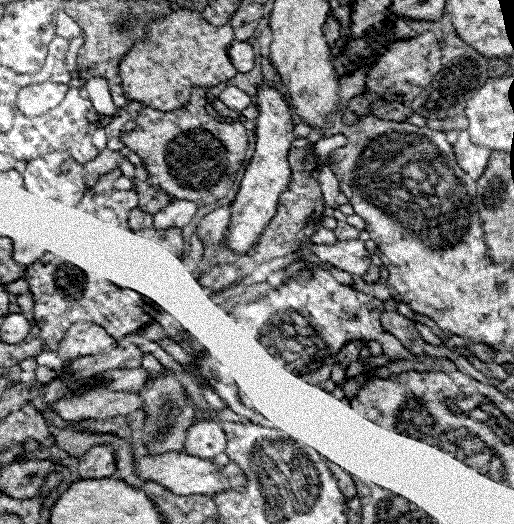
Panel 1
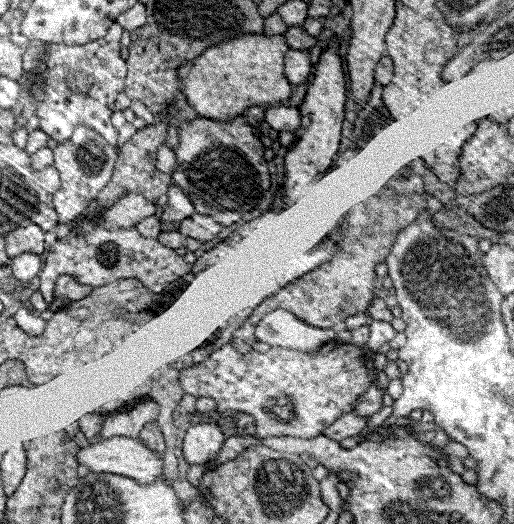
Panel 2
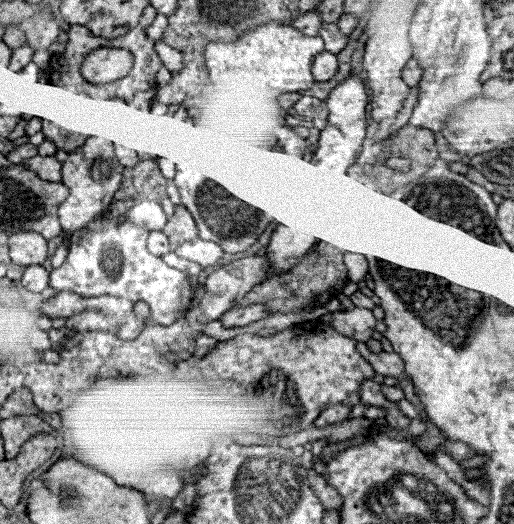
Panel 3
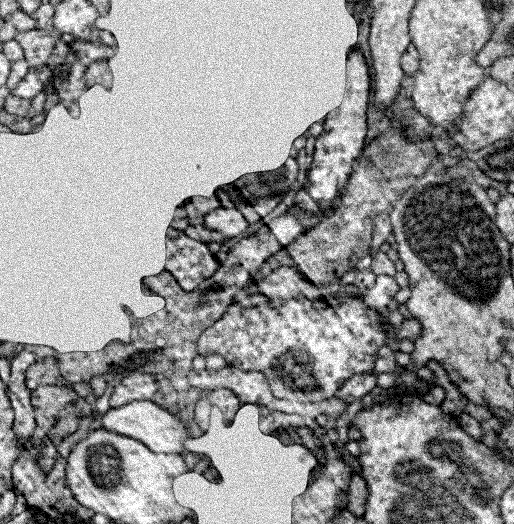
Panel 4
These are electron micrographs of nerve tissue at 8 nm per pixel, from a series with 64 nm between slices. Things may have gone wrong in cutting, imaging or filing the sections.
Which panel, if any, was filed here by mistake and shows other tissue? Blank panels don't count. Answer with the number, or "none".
none

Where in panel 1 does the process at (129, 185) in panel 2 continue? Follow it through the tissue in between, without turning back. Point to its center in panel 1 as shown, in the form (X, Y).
(106, 162)

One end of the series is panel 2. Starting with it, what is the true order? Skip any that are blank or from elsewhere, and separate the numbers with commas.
2, 4, 3, 1

